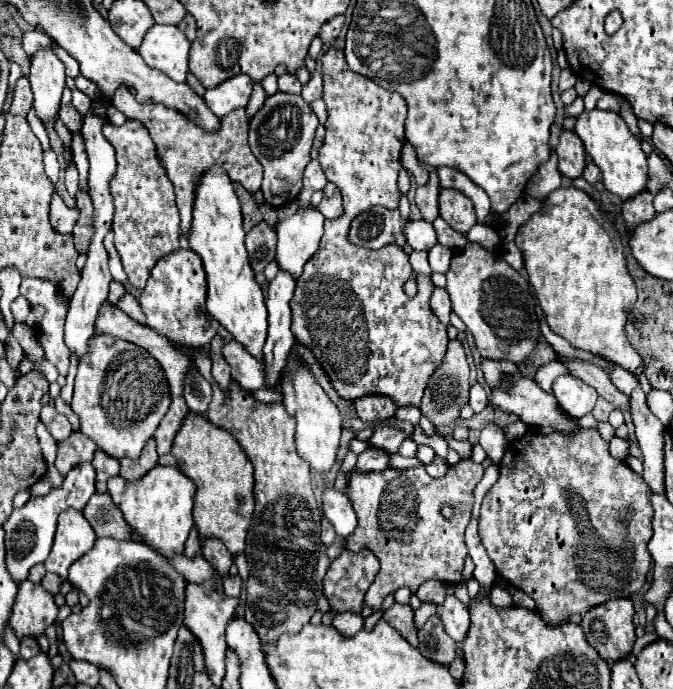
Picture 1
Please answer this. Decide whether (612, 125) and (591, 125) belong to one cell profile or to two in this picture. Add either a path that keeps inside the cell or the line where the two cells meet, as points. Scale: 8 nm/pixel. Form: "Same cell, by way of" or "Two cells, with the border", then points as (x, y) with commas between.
Same cell, by way of (602, 130)

